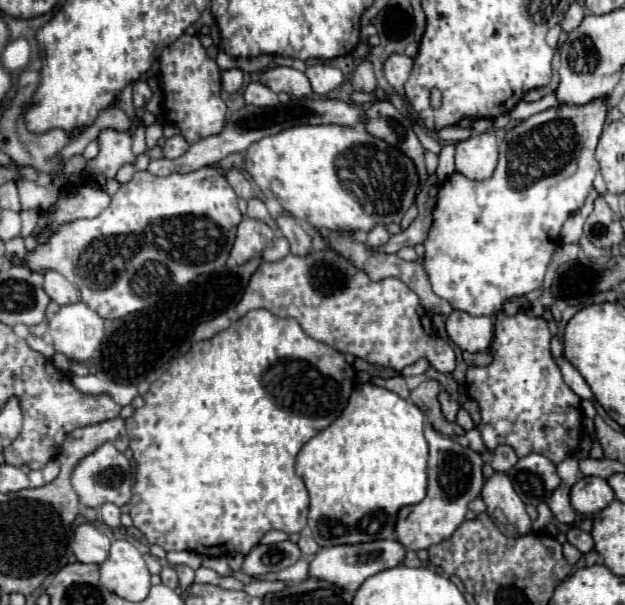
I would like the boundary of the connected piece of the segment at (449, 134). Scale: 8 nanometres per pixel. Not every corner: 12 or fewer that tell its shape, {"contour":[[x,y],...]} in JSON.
{"contour":[[448,126],[438,132],[442,140],[460,142],[474,134],[470,128]]}

